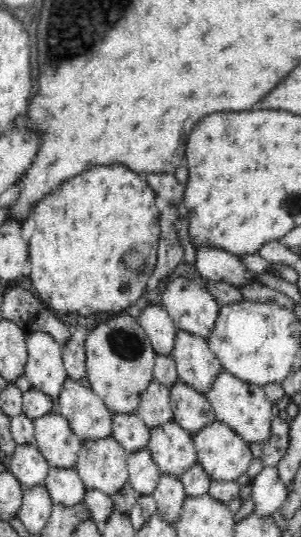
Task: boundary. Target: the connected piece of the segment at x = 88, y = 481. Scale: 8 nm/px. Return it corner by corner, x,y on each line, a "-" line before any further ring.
113,436
82,441
75,470
86,489
111,496
128,483
128,454

